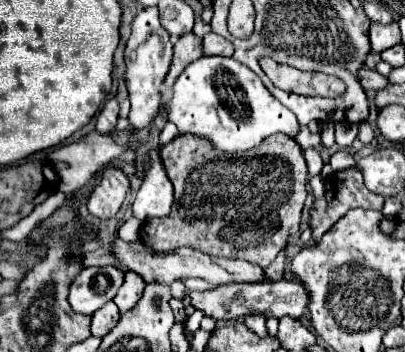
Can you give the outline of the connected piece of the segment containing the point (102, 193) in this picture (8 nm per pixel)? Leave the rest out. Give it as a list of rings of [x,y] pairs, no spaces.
[[[106,167],[100,183],[92,189],[92,193],[88,197],[90,215],[100,217],[100,219],[114,217],[118,213],[120,205],[124,203],[128,187],[130,187],[128,177],[120,169]]]

